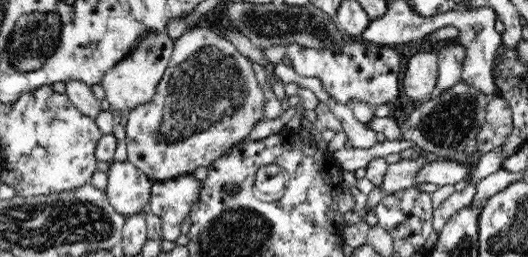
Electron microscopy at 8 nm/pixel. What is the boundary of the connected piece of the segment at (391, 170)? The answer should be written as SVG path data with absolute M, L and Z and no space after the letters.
M420 154L413 160L390 159L387 171L381 181L380 188L385 189L387 195L396 193L399 190L414 187L417 171L431 160L431 156Z

